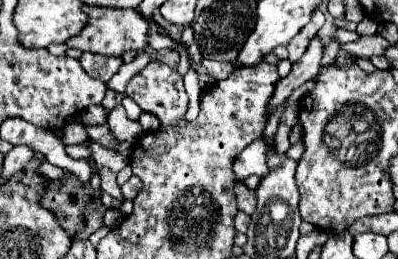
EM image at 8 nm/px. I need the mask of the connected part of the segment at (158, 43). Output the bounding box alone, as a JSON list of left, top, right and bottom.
[145,18,179,50]

